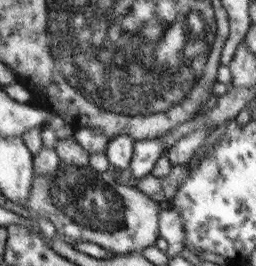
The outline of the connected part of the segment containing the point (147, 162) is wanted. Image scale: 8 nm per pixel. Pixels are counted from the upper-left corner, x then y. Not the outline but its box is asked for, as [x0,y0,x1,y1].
[129,139,167,179]

